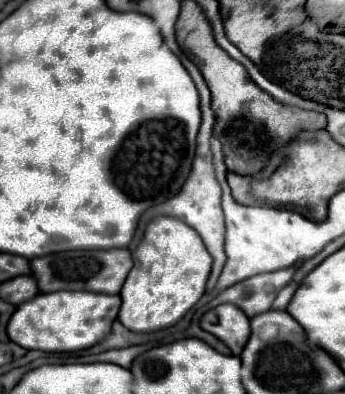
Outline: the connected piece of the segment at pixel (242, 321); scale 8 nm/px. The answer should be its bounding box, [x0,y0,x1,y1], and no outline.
[201,304,251,356]

